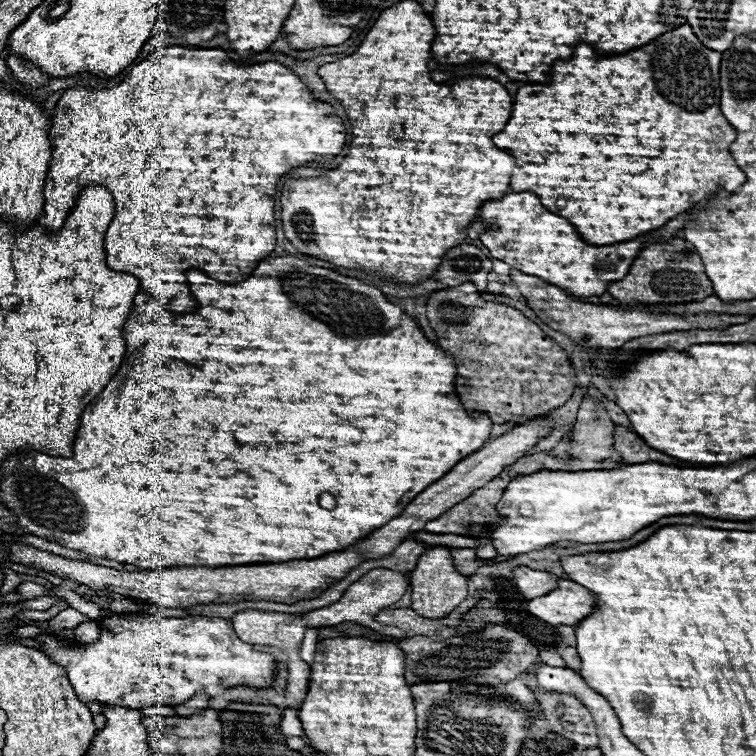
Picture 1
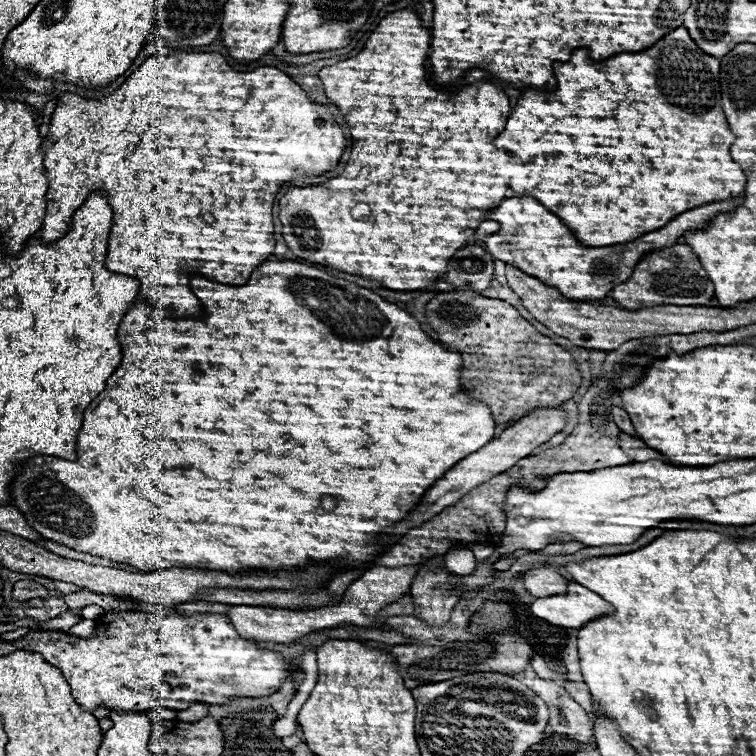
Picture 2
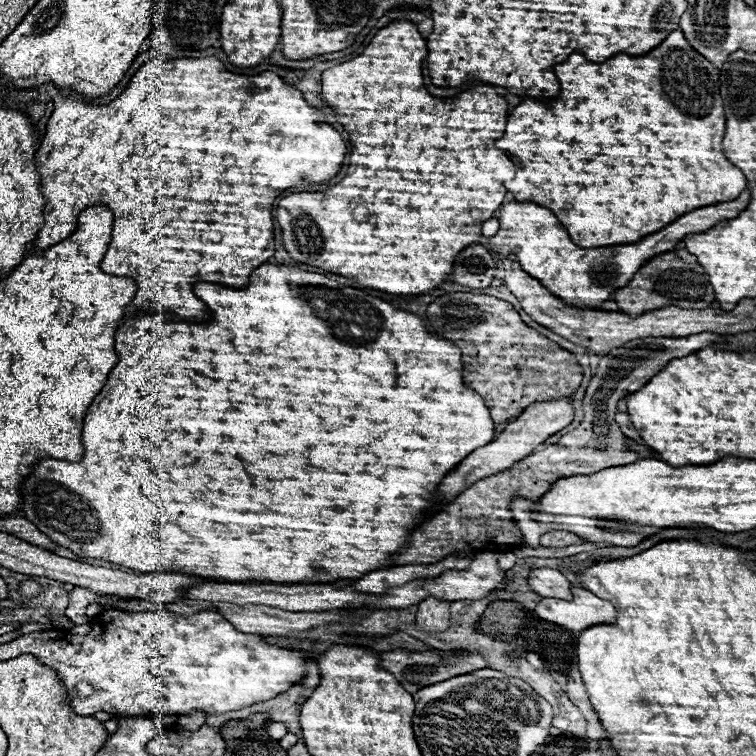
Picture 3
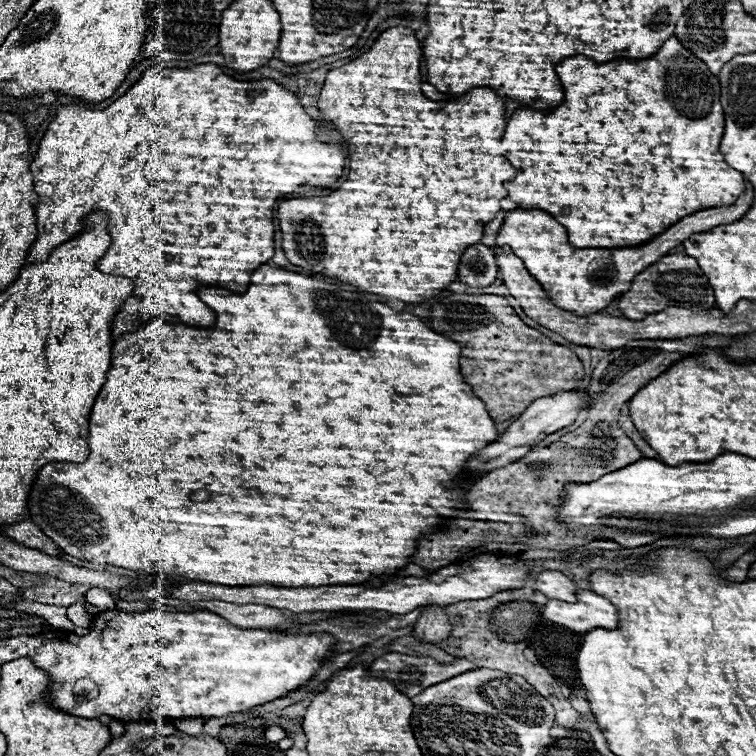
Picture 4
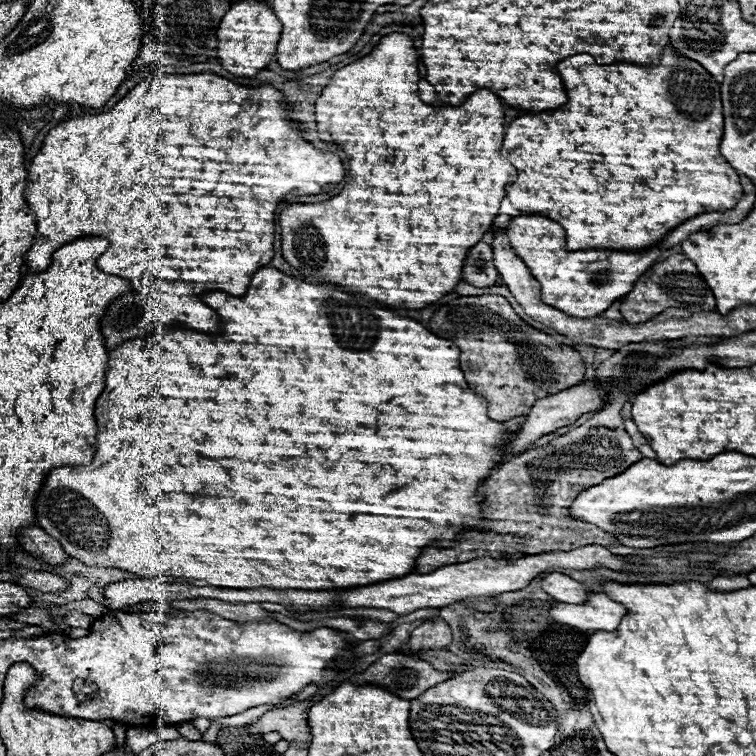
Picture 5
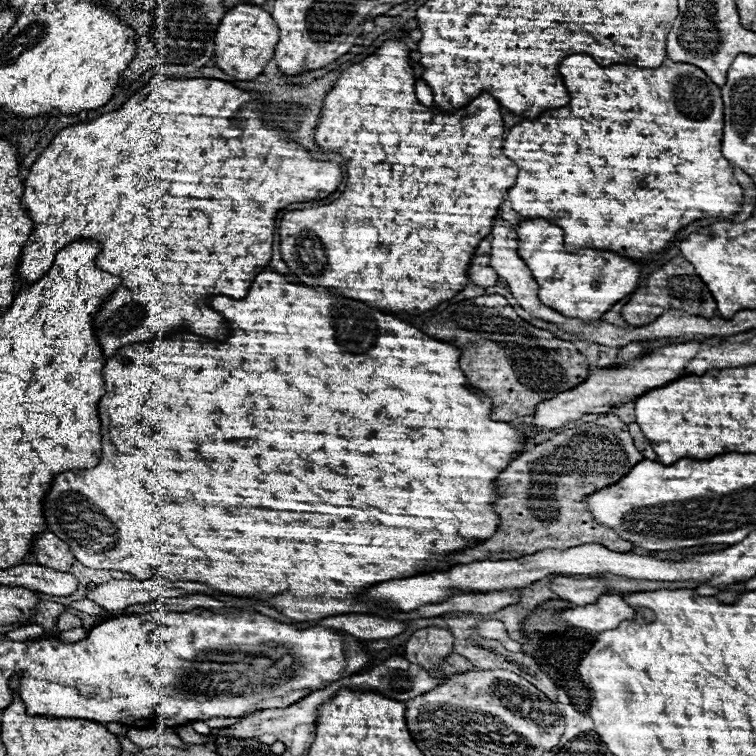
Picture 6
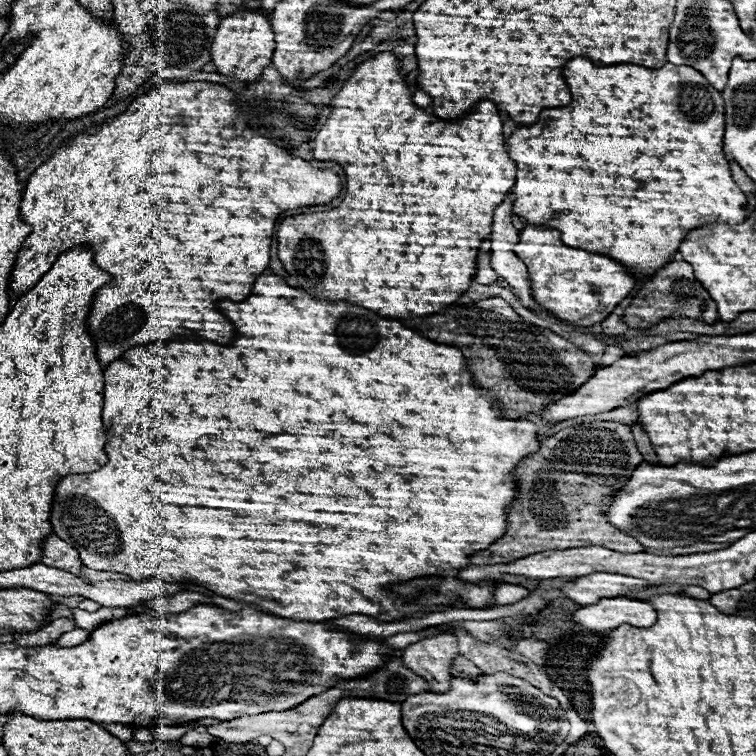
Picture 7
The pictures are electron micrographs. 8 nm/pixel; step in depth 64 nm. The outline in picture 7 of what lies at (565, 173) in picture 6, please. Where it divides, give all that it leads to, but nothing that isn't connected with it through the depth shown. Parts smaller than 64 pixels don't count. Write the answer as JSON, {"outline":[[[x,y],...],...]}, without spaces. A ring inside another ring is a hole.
{"outline":[[[572,58],[564,66],[564,78],[572,92],[572,102],[564,108],[554,108],[554,110],[548,108],[548,110],[540,112],[536,124],[522,126],[508,138],[508,154],[518,166],[516,184],[512,188],[512,194],[516,196],[514,214],[524,218],[526,224],[554,228],[562,234],[562,242],[566,246],[604,254],[604,256],[624,264],[636,280],[648,280],[666,262],[674,260],[678,246],[682,244],[682,240],[686,240],[690,230],[712,226],[712,224],[740,224],[746,220],[746,204],[748,204],[746,196],[732,180],[730,166],[728,166],[728,160],[724,158],[724,150],[722,150],[724,100],[722,100],[722,94],[716,88],[712,88],[708,84],[708,80],[704,80],[704,76],[700,76],[700,72],[696,72],[694,68],[688,68],[688,66],[672,66],[668,62],[656,70],[642,68],[638,64],[614,64],[614,66],[598,68],[588,58]]]}

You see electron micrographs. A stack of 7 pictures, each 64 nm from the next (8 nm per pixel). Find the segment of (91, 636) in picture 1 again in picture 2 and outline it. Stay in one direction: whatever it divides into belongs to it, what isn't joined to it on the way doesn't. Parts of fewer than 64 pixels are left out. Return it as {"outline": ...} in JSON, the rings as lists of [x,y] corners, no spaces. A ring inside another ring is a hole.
{"outline":[[[80,620],[76,626],[70,628],[70,632],[72,632],[74,636],[80,636],[80,638],[84,638],[84,636],[94,636],[94,620]]]}

